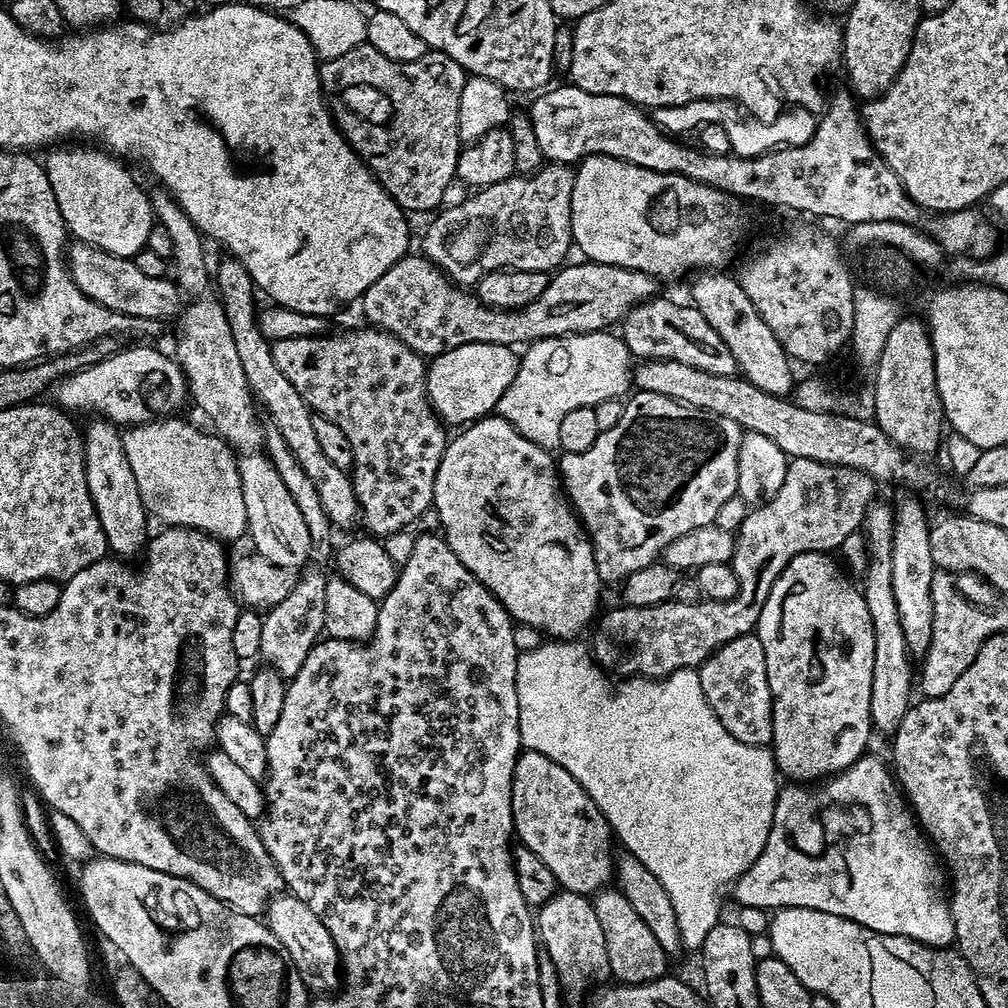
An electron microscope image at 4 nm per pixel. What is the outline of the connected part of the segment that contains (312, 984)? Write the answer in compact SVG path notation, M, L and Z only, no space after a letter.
M278 894L265 907L264 921L282 944L303 984L316 994L333 993L341 983L339 948L330 938L316 914L301 899L291 894Z

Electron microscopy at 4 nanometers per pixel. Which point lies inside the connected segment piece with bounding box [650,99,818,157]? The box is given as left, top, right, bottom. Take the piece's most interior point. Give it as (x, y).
(747, 136)

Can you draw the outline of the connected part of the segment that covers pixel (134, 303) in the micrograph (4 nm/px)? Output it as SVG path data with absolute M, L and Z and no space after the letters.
M72 242L66 248L66 263L72 280L78 290L86 294L86 298L94 298L94 302L118 314L164 322L167 321L167 316L175 317L181 311L182 293L175 279L168 276L149 278L142 274L142 270L138 270L135 259L106 254L106 250L93 244Z

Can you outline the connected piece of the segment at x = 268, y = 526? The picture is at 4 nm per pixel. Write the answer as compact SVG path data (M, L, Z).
M257 450L241 455L238 463L242 498L246 502L248 519L246 532L249 537L252 535L252 544L256 547L253 548L255 555L274 562L274 566L293 570L303 569L308 555L314 551L314 545L298 505L294 502L294 498L290 498L290 490L286 490L286 482L278 478L278 470L263 451Z

